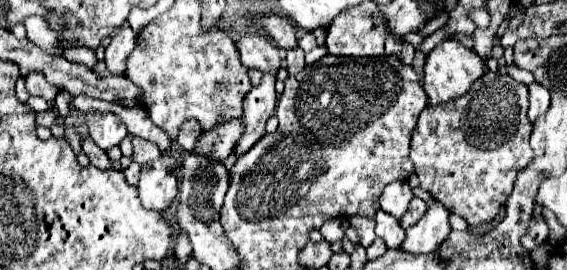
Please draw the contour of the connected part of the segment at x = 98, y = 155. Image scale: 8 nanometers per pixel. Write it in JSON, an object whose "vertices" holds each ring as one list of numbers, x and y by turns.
{"vertices":[[88,137,88,139,84,139,82,151,88,155,88,159,90,159,90,163,92,163,94,167,98,167,98,169,102,169,102,171,114,169,114,165,112,165,112,161,108,159,106,151,102,151,96,143,92,143,92,139,90,139,90,137]]}

